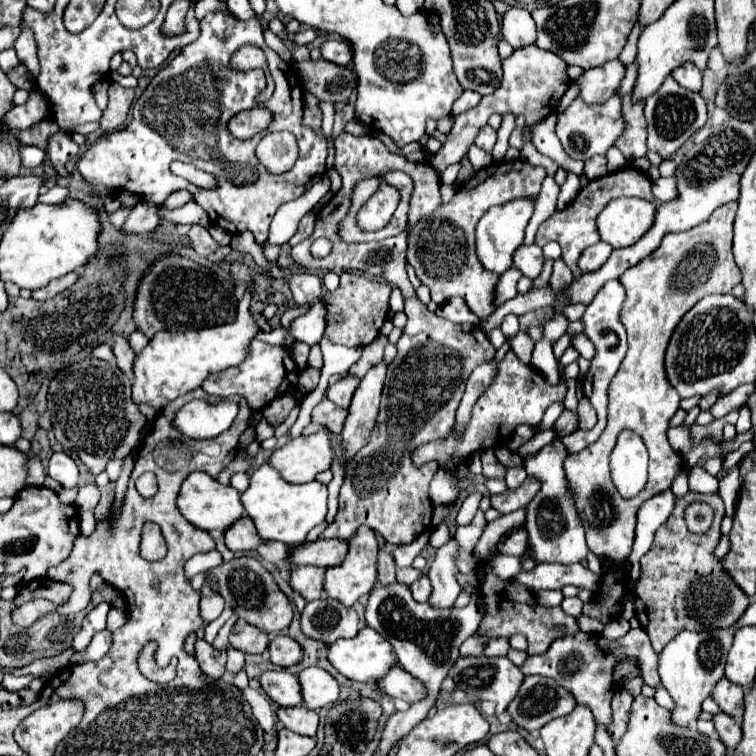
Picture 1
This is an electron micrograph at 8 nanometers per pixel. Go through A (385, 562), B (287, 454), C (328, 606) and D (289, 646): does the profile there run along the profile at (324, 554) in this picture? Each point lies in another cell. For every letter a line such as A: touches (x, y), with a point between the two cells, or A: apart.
A: apart
B: apart
C: apart
D: apart

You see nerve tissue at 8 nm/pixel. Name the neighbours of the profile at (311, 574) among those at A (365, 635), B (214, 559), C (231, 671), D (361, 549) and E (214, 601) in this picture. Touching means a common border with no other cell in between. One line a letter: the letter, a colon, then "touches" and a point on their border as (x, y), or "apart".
A: apart
B: apart
C: apart
D: touches (323, 581)
E: apart

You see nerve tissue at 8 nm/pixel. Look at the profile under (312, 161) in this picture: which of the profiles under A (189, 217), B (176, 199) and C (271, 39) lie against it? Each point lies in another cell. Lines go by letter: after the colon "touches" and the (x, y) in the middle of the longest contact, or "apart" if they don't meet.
A: touches (203, 209)
B: touches (179, 189)
C: touches (273, 49)

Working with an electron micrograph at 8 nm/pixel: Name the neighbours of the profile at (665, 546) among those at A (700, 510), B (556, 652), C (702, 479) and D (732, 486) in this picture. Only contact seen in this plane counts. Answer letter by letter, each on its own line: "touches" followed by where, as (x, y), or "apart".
A: touches (687, 523)
B: touches (650, 639)
C: touches (702, 494)
D: touches (722, 503)

